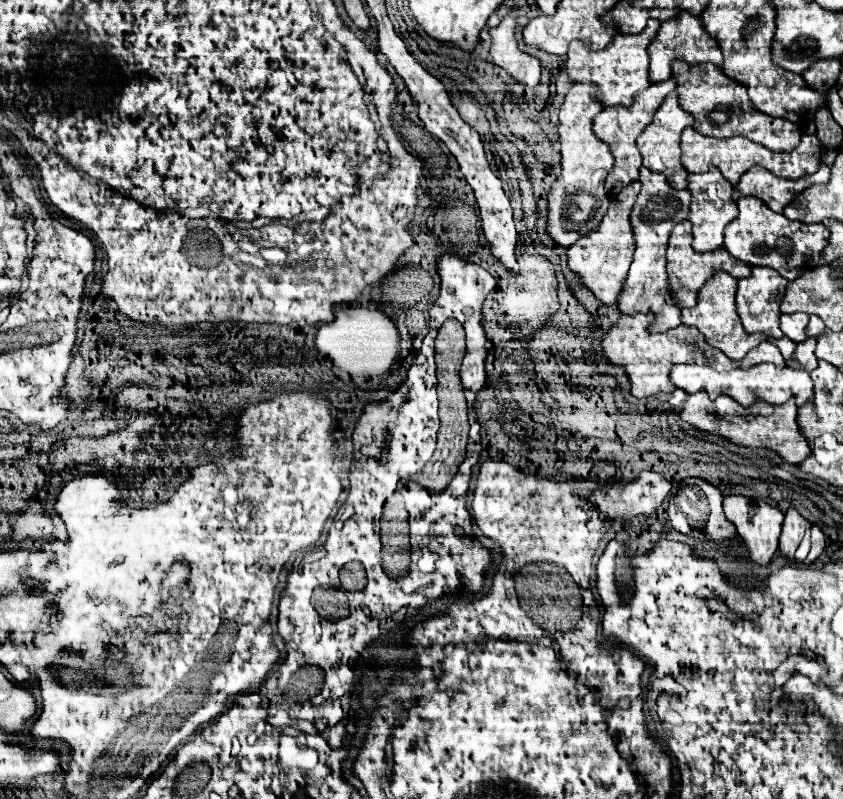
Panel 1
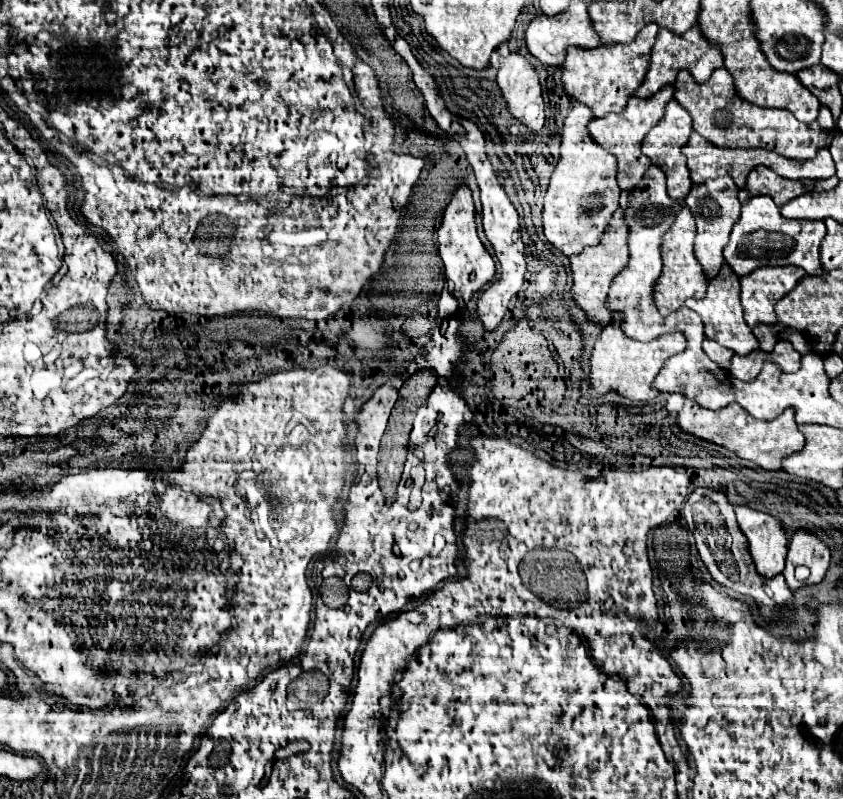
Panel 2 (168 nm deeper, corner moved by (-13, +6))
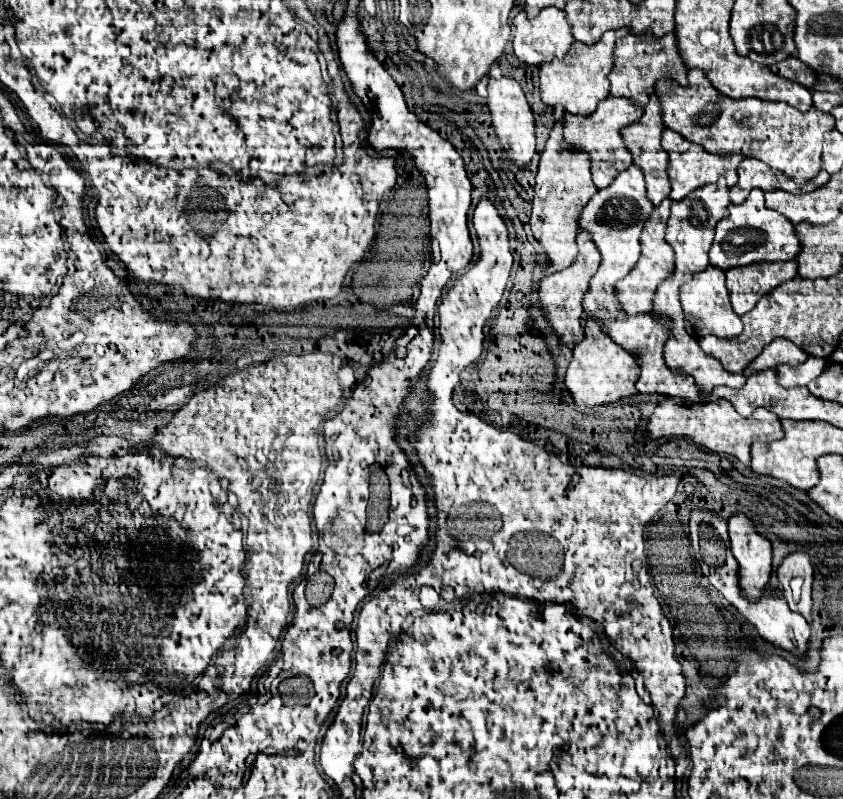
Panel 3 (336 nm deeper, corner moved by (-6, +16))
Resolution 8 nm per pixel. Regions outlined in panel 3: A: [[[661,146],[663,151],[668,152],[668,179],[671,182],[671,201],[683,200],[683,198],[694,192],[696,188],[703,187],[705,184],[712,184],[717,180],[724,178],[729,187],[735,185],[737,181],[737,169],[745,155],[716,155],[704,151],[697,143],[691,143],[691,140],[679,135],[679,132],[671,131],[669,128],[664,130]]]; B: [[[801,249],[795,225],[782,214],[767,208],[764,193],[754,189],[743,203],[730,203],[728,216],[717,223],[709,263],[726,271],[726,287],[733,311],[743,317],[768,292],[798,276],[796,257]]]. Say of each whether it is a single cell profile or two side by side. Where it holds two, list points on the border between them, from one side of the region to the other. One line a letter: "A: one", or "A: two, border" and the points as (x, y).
A: one
B: two, border (795, 260), (756, 261), (725, 270)

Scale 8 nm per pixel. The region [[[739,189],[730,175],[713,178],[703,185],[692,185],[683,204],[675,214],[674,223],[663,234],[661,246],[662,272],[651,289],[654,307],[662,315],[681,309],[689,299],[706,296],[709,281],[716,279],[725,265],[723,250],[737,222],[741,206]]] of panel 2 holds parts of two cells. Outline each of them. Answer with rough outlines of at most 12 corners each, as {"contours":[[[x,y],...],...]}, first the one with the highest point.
{"contours":[[[730,175],[692,185],[694,255],[707,281],[725,265],[739,189]],[[681,206],[660,241],[651,289],[662,317],[706,296],[694,255],[695,220]]]}

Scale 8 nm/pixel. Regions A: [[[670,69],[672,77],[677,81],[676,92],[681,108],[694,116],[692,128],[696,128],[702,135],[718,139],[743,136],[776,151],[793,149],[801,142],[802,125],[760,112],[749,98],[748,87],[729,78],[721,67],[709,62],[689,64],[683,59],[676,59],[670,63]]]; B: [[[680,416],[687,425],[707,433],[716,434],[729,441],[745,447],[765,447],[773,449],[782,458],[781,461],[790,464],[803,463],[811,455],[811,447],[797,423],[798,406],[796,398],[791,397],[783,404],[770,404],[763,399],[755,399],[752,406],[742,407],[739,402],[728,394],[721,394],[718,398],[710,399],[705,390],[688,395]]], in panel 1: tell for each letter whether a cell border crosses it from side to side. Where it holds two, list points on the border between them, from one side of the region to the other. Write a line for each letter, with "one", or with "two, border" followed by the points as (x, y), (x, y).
A: one
B: one

